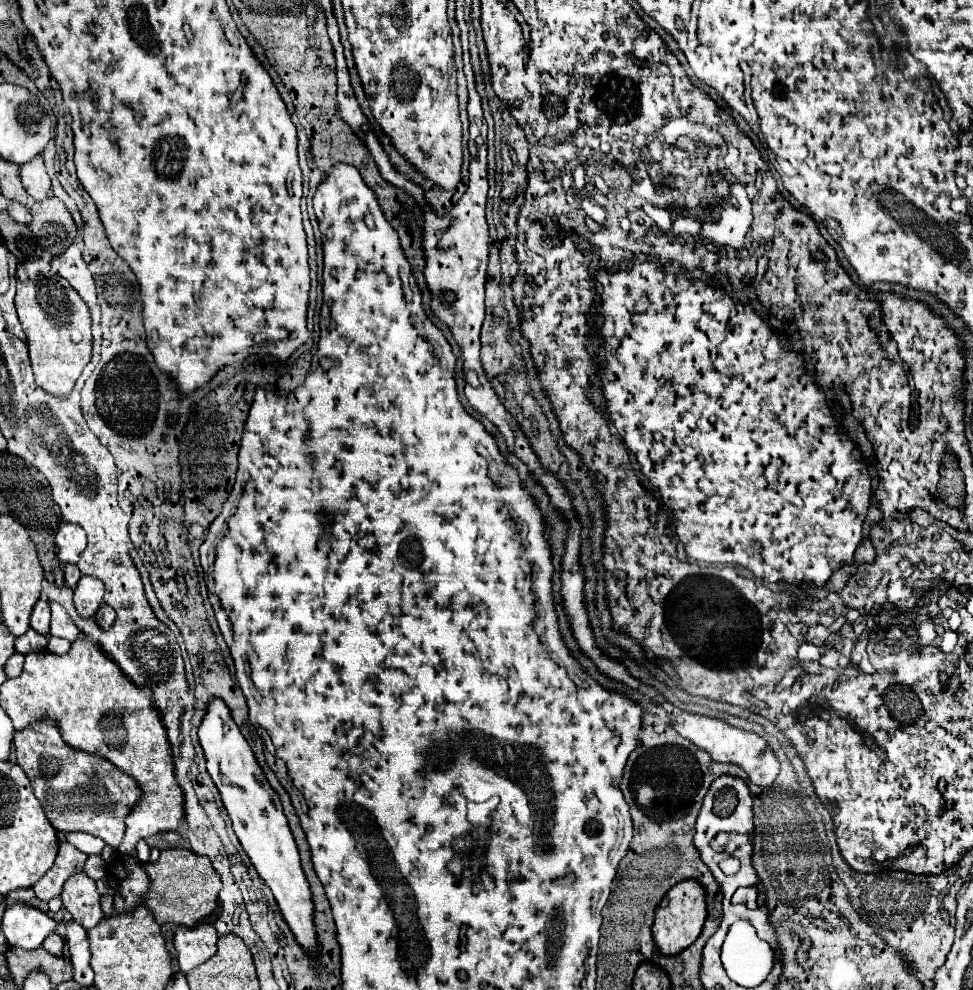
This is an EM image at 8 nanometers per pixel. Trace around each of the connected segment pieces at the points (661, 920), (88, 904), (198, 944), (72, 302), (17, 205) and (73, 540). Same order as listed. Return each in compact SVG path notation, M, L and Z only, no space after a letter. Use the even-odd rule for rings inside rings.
M695 878L681 880L665 894L665 900L661 900L661 904L657 906L653 924L653 938L657 948L663 954L679 954L697 940L697 936L703 932L705 920L707 920L707 900L703 884L697 882Z
M85 872L73 874L65 882L61 898L63 898L63 908L69 910L73 920L81 924L85 930L101 922L103 918L103 912L99 906L101 894L97 892L97 882L89 878Z
M197 924L197 926L177 926L175 930L175 950L179 968L183 974L201 966L217 952L219 934L213 924Z
M39 258L31 262L21 262L19 272L25 272L27 284L17 280L15 306L23 332L27 334L35 382L45 392L65 398L69 396L69 392L73 392L77 378L91 360L93 336L89 308L65 278L51 272L47 260Z
M11 200L9 206L7 206L7 212L9 212L9 216L11 216L13 220L17 220L17 222L21 222L21 224L29 224L29 222L31 222L31 212L29 212L27 206L23 206L21 202Z
M63 522L59 526L59 532L55 536L55 552L63 564L69 564L69 562L77 564L85 546L87 546L87 538L81 526L69 524L69 522Z

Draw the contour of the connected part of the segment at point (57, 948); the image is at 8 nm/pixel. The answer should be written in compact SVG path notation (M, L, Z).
M51 932L45 940L43 940L43 948L47 952L53 952L55 956L63 956L63 940L59 938L57 932Z

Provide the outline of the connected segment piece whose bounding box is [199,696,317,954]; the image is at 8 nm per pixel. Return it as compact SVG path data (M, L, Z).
M217 696L211 698L207 706L207 714L203 716L203 722L199 726L199 744L205 752L207 772L223 798L225 810L233 822L233 830L243 850L251 858L259 876L271 888L279 904L279 910L285 922L289 924L289 928L293 930L297 942L305 948L305 952L311 952L311 954L317 952L311 890L301 870L297 844L291 836L279 796L273 792L273 788L265 780L265 774L261 766L257 764L249 742L245 740L239 726L231 718L229 708Z

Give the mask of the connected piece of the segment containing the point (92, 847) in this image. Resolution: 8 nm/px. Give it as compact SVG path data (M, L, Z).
M57 830L57 838L59 838L61 842L73 844L75 848L79 848L81 852L87 855L100 855L106 845L99 837L83 834L83 832L59 832L59 830Z

